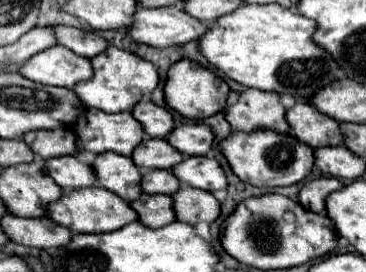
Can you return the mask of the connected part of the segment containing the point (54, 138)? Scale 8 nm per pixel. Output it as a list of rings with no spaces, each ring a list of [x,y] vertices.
[[[55,128],[55,130],[37,130],[37,132],[27,132],[23,136],[23,142],[33,148],[37,156],[43,160],[63,156],[63,152],[75,154],[75,136],[73,130],[69,128]]]

